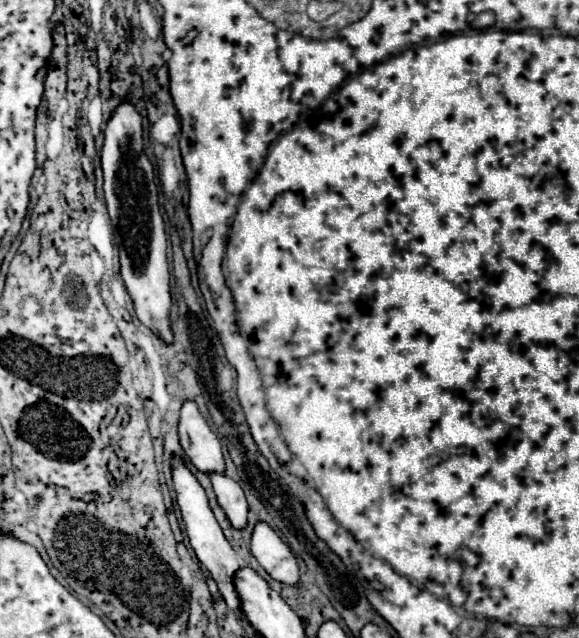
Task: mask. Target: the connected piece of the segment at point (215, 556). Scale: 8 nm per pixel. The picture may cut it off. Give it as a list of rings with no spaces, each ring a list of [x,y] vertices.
[[[172,456],[172,480],[174,480],[174,490],[176,490],[176,500],[178,500],[178,506],[182,510],[182,520],[186,524],[186,534],[188,534],[188,540],[190,540],[190,546],[194,548],[198,560],[208,568],[208,572],[212,574],[212,578],[216,580],[218,584],[218,590],[220,594],[224,596],[226,604],[230,608],[234,608],[236,612],[240,612],[240,604],[236,600],[236,590],[232,588],[232,576],[236,572],[236,568],[242,568],[244,562],[240,562],[238,554],[234,552],[234,548],[230,546],[230,542],[226,540],[218,520],[214,518],[214,512],[208,504],[208,496],[202,488],[202,484],[198,482],[198,478],[188,470],[186,462],[180,458],[180,456]]]

